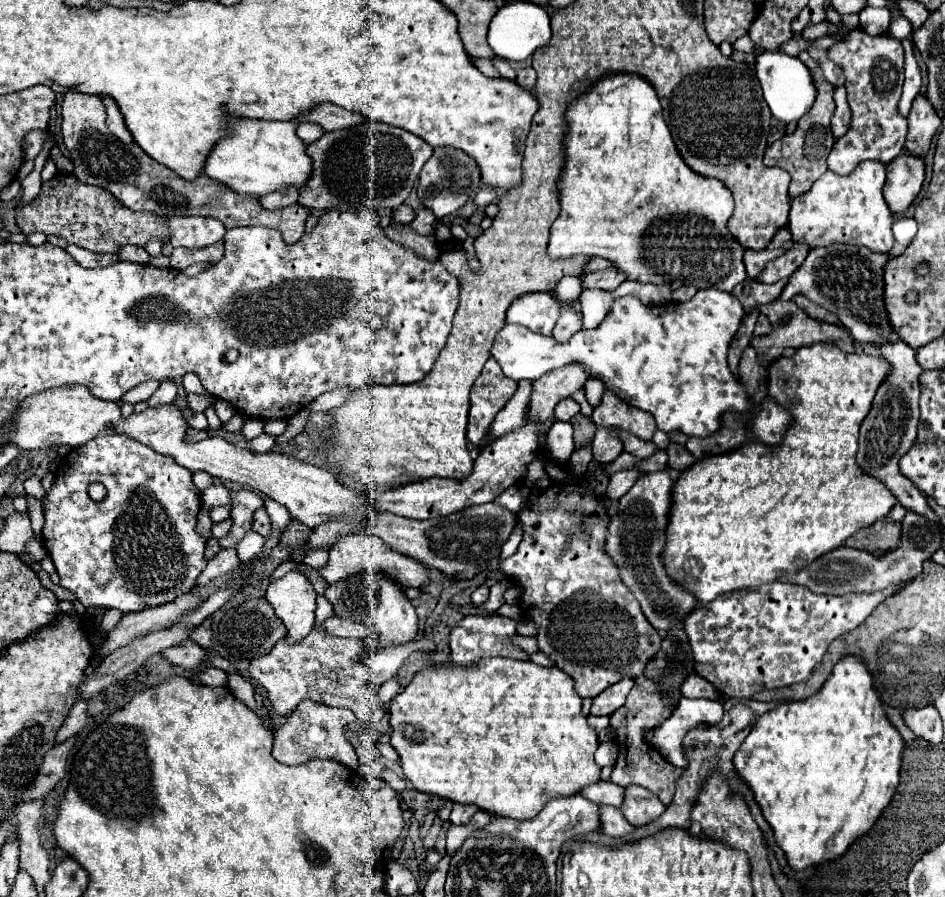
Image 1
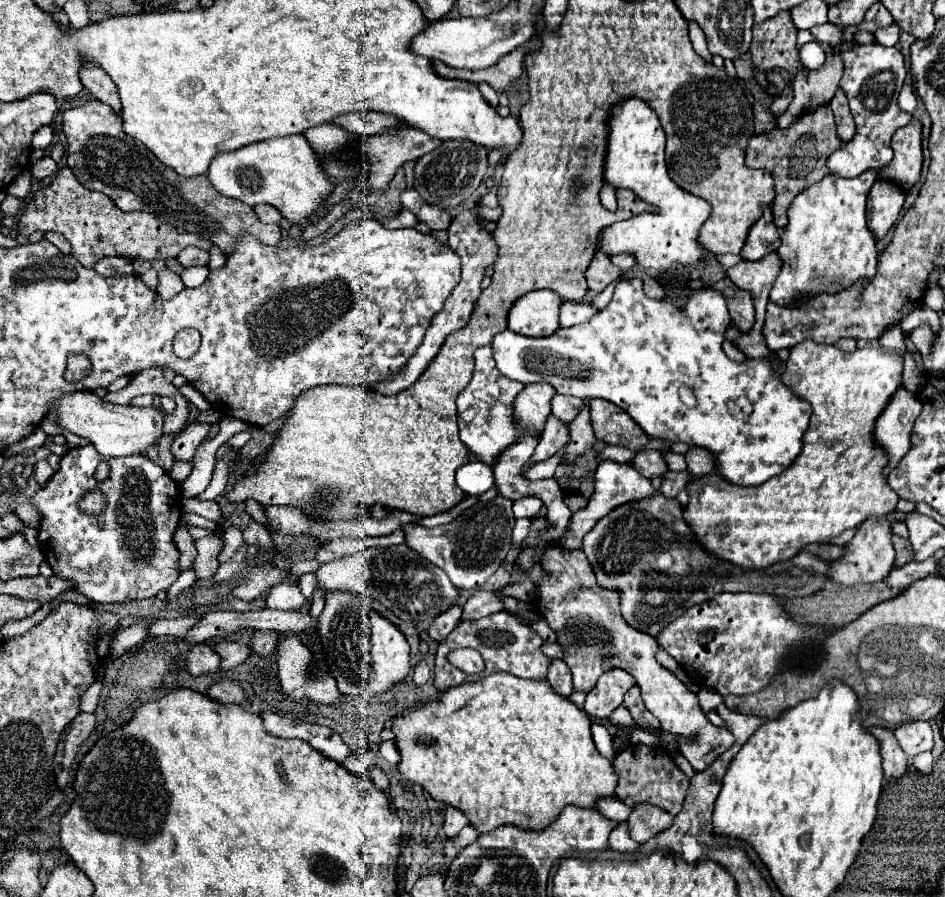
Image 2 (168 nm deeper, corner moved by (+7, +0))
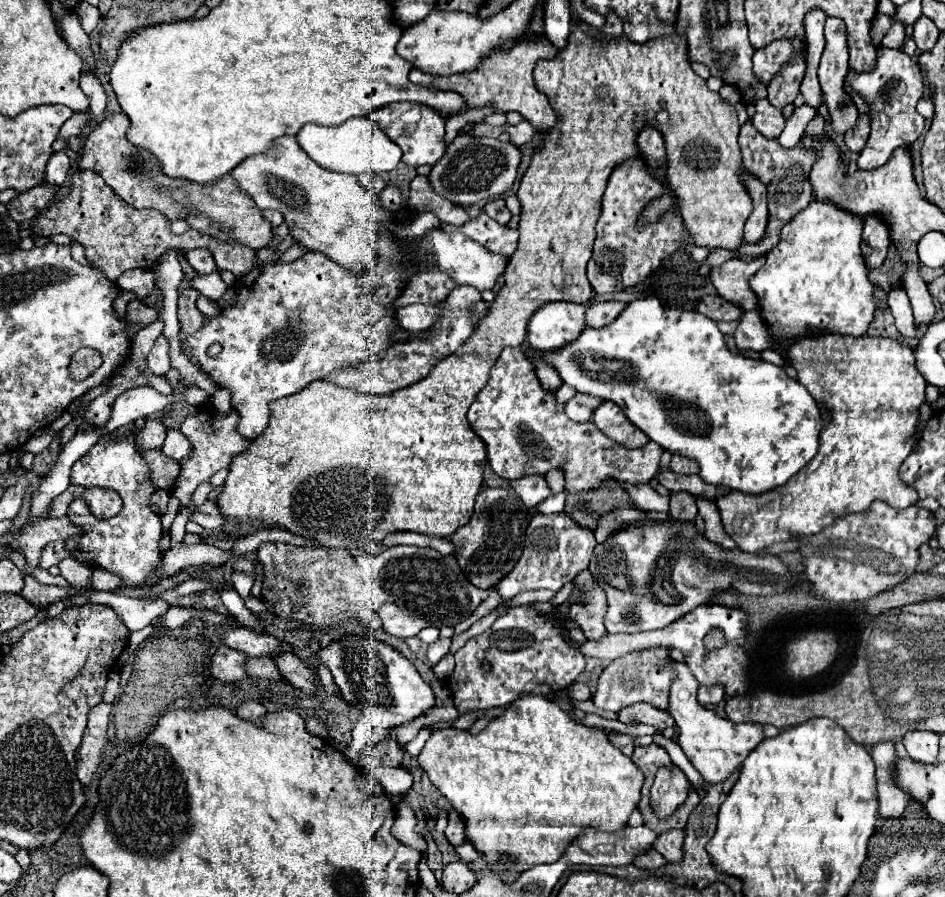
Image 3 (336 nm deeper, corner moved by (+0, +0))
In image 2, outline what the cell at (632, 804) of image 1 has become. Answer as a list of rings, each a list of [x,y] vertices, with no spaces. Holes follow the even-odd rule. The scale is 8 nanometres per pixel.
[[[639,805],[629,817],[629,835],[637,843],[647,843],[651,835],[657,835],[673,825],[673,815],[653,805]]]

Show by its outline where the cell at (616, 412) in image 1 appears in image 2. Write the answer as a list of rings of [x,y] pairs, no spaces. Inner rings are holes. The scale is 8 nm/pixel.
[[[591,399],[589,415],[593,433],[601,443],[639,451],[649,441],[649,437],[641,431],[641,427],[637,427],[637,423],[633,423],[633,419],[629,419],[625,411],[605,399]]]

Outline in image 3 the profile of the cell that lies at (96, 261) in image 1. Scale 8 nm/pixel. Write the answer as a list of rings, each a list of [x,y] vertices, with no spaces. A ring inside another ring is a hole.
[[[130,269],[118,277],[116,285],[120,289],[130,289],[138,295],[138,299],[144,299],[154,289],[154,275],[148,269]]]

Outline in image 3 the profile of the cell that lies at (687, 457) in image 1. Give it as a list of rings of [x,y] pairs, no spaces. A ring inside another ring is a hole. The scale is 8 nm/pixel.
[[[680,491],[680,493],[672,493],[670,495],[670,517],[672,519],[680,519],[680,521],[694,521],[696,519],[696,499],[686,493],[686,491]]]

